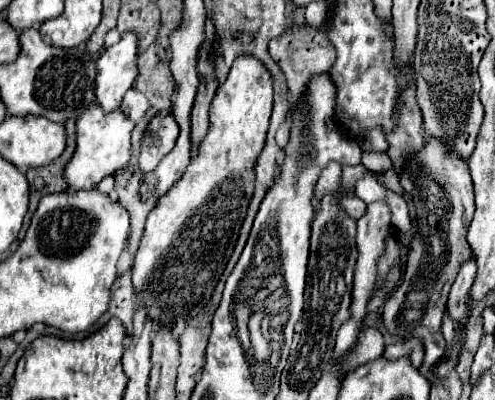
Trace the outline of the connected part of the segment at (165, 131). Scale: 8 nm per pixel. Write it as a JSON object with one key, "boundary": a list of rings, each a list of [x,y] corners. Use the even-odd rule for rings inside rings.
{"boundary":[[[167,113],[165,117],[153,117],[149,121],[139,155],[139,167],[143,173],[151,173],[157,163],[175,147],[177,133],[179,129],[173,113]]]}

